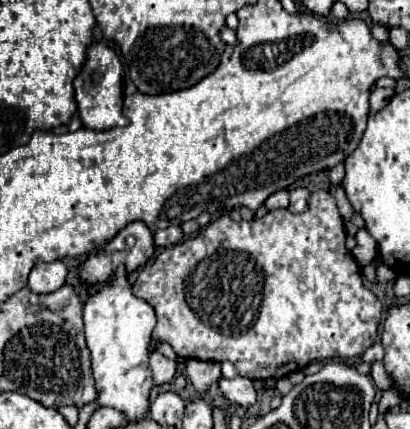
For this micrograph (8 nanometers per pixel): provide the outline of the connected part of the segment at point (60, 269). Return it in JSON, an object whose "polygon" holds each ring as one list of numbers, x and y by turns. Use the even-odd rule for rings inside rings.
{"polygon":[[62,260,36,264,30,272,28,288,38,294,50,294,50,292,56,292,58,288,64,286,66,276,68,276,68,268]]}

